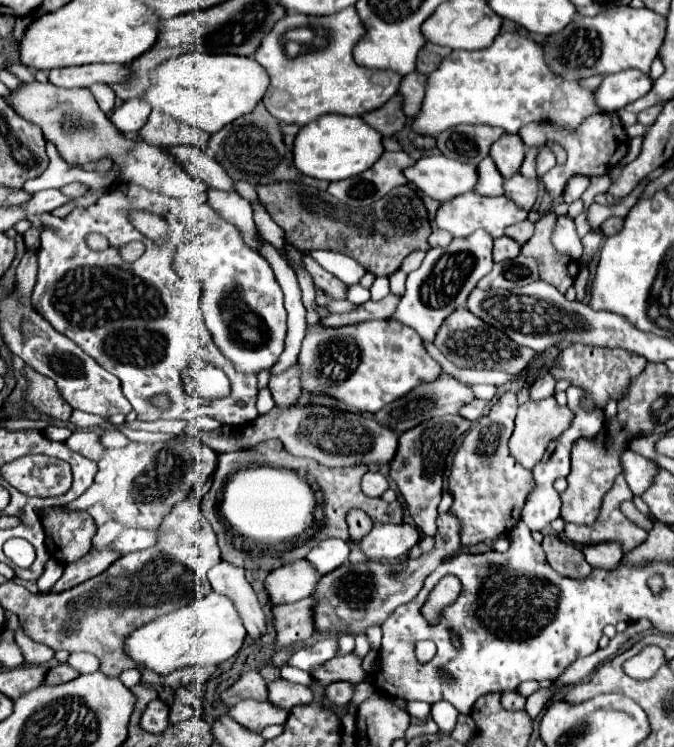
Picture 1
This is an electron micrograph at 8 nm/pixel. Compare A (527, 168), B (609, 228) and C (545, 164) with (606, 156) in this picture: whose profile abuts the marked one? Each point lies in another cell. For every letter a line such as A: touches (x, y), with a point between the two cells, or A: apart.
A: touches (533, 145)
B: apart
C: touches (547, 172)

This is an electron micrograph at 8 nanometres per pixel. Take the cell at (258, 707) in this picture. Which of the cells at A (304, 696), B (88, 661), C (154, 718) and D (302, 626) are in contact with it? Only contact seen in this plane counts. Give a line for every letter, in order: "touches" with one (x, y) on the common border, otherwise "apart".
A: touches (278, 706)
B: apart
C: apart
D: apart

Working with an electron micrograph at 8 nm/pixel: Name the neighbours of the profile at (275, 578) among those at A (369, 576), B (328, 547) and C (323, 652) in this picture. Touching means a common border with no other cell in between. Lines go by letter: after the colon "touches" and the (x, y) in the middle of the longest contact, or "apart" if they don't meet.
A: touches (315, 586)
B: touches (314, 566)
C: apart

